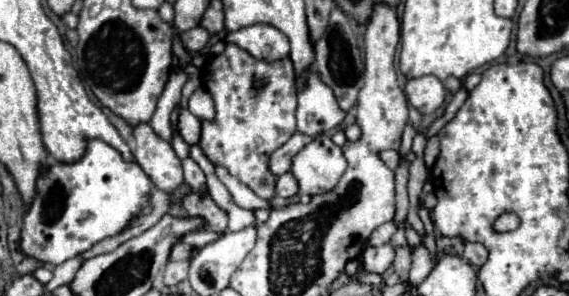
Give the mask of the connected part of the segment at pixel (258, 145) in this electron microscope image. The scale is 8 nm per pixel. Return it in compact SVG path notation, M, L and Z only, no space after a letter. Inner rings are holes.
M227 45L225 51L207 65L205 73L205 89L211 93L217 109L215 121L203 121L201 131L201 149L209 157L213 165L223 165L227 171L237 177L241 183L251 187L261 197L275 195L275 181L277 177L269 171L269 157L279 145L287 143L289 137L295 133L295 109L297 109L297 93L295 93L295 69L289 57L281 61L259 61L251 57L247 51L239 49L237 45ZM259 81L267 81L265 87L257 87Z

